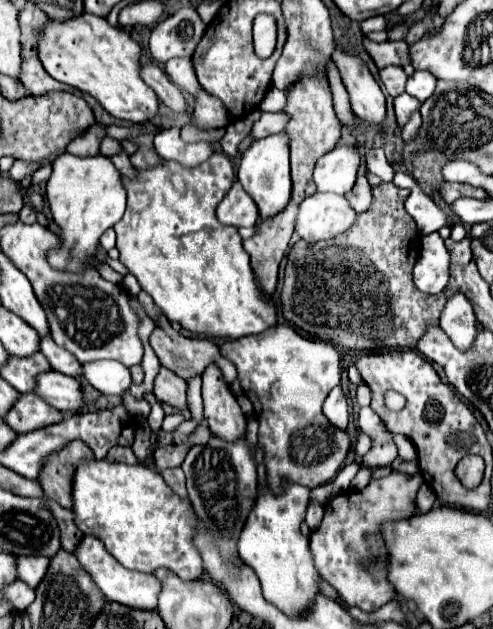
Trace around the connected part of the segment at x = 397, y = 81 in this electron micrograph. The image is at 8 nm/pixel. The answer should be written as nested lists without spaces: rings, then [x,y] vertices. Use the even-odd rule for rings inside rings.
[[[388,66],[384,70],[380,70],[380,78],[388,90],[390,96],[400,96],[404,92],[404,84],[406,84],[406,74],[400,66]]]

